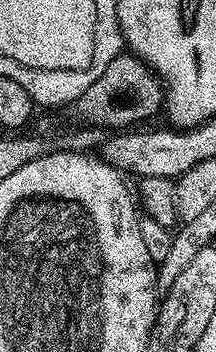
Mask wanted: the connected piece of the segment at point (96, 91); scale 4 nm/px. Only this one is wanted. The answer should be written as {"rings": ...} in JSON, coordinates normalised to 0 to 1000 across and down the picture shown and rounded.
{"rings":[[[569,145],[551,162],[519,168],[519,179],[500,179],[481,213],[463,213],[463,224],[444,224],[444,236],[426,236],[389,270],[347,281],[333,313],[366,332],[366,347],[403,358],[454,355],[495,372],[583,372],[690,347],[676,341],[727,321],[736,330],[755,298],[759,244],[731,210],[616,151]]]}

